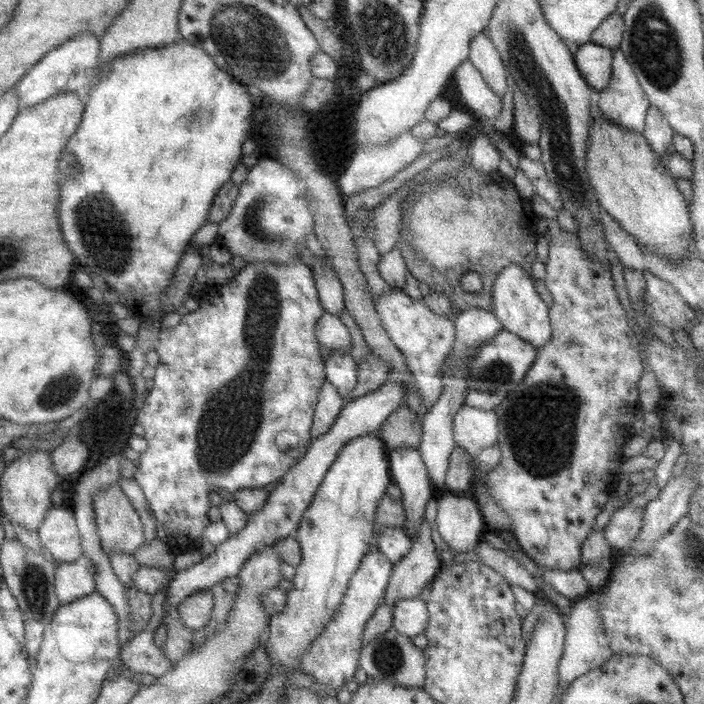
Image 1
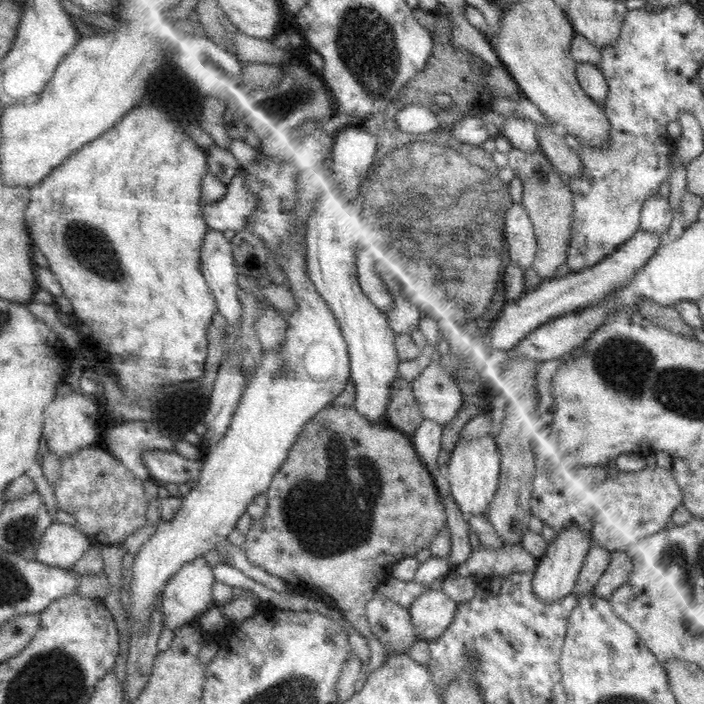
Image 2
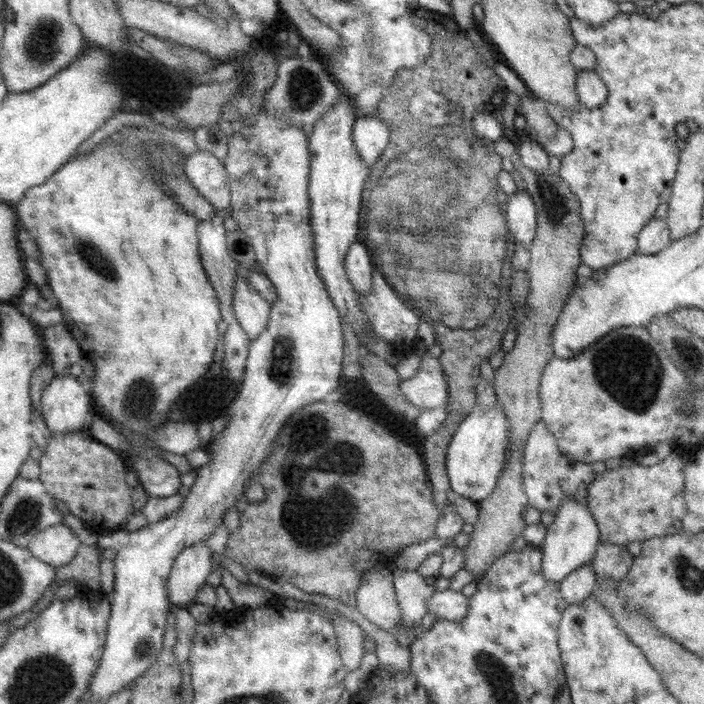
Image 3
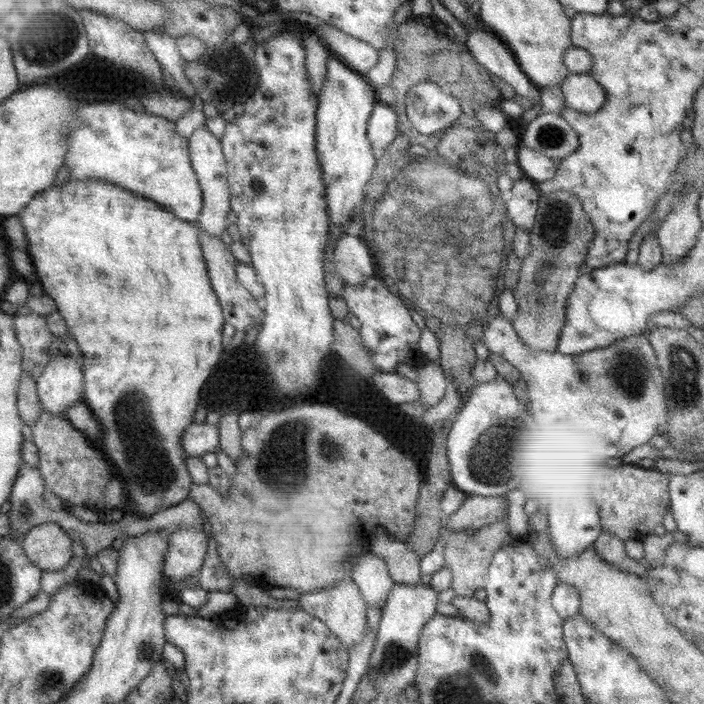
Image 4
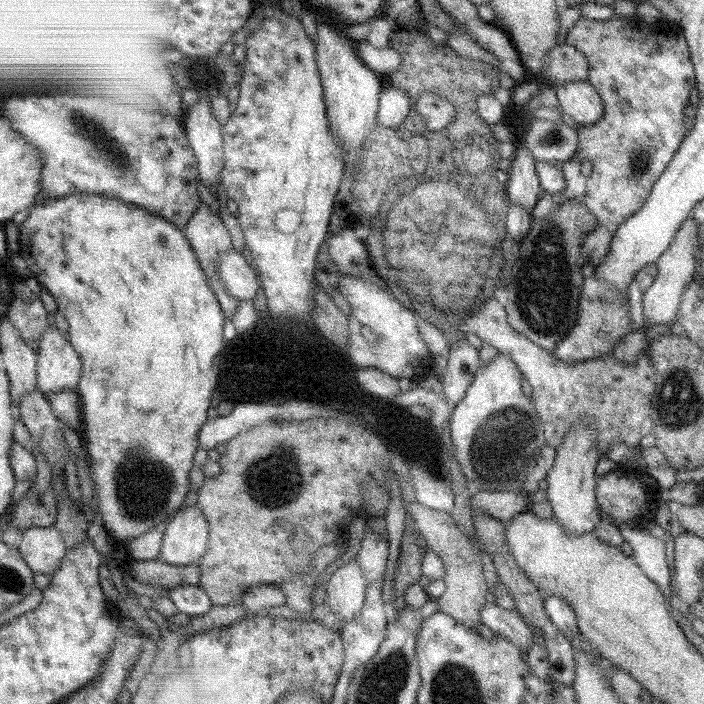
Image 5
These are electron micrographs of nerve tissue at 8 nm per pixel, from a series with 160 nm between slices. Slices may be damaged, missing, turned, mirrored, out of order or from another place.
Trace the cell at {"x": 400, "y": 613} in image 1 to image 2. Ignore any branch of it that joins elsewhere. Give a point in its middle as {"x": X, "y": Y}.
{"x": 433, "y": 613}

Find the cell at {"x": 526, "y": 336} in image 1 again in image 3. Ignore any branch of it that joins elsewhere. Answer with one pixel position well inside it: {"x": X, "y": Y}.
{"x": 521, "y": 215}

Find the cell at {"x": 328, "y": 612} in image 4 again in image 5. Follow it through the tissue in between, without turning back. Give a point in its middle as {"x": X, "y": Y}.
{"x": 346, "y": 590}

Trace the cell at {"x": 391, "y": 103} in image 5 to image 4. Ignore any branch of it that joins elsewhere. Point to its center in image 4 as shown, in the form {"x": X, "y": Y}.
{"x": 382, "y": 127}

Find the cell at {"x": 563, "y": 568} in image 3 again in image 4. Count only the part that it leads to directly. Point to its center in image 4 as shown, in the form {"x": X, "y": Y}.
{"x": 575, "y": 524}

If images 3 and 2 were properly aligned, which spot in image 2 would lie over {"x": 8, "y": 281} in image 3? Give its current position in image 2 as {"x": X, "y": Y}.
{"x": 11, "y": 284}

